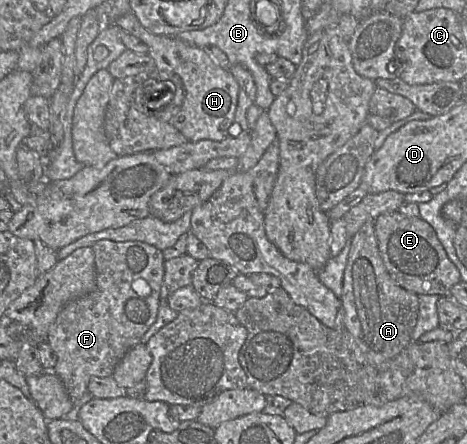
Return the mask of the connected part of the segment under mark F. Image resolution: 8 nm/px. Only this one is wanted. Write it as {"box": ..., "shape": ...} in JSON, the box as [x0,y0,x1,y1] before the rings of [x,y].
{"box":[46,239,164,403],"shape":[[[108,239],[93,244],[96,268],[96,289],[83,297],[66,303],[48,329],[46,342],[57,355],[53,372],[63,382],[73,403],[88,392],[92,377],[110,377],[115,367],[155,322],[160,305],[164,278],[163,253],[153,245],[140,241],[114,242]]]}

